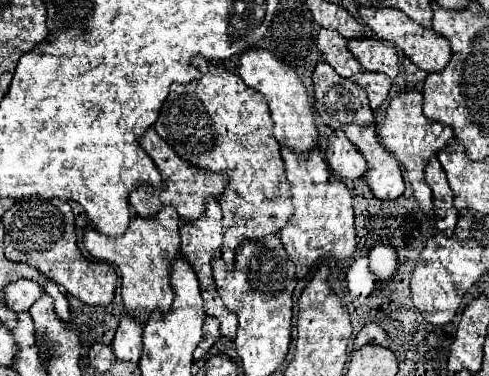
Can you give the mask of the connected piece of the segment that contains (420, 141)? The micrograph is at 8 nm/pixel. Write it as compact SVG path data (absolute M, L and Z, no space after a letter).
M407 91L407 93L401 93L399 97L391 99L391 103L385 111L383 127L381 127L381 143L385 145L387 151L397 155L401 167L407 171L407 179L413 187L417 205L421 207L423 213L427 213L433 219L433 195L425 181L425 167L427 167L429 159L447 145L447 141L453 137L453 131L447 125L441 125L437 121L433 121L433 123L425 121L425 117L421 113L421 103L423 103L423 95L419 91Z

